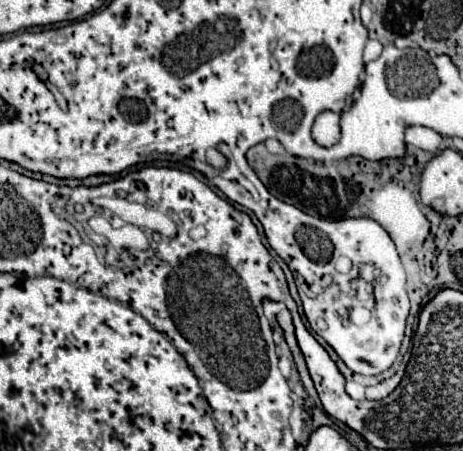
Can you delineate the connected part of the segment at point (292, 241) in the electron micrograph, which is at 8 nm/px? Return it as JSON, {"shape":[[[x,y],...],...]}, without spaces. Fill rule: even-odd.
{"shape":[[[235,151],[233,165],[251,181],[255,193],[243,189],[237,181],[211,181],[219,187],[231,201],[251,209],[261,225],[265,227],[267,241],[271,249],[289,265],[299,297],[303,301],[303,311],[313,331],[321,335],[335,353],[343,359],[343,363],[361,375],[379,375],[393,365],[399,355],[399,347],[405,335],[405,319],[409,315],[409,297],[405,291],[405,271],[395,251],[395,245],[387,231],[373,219],[341,219],[341,221],[325,221],[311,215],[305,215],[297,207],[291,207],[283,201],[273,199],[273,195],[261,185],[259,177],[247,165],[245,155]],[[337,257],[349,257],[355,265],[373,265],[381,271],[383,283],[373,283],[375,301],[357,299],[357,291],[351,295],[343,295],[339,291],[339,273],[335,271]],[[325,321],[325,327],[319,323]]]}

